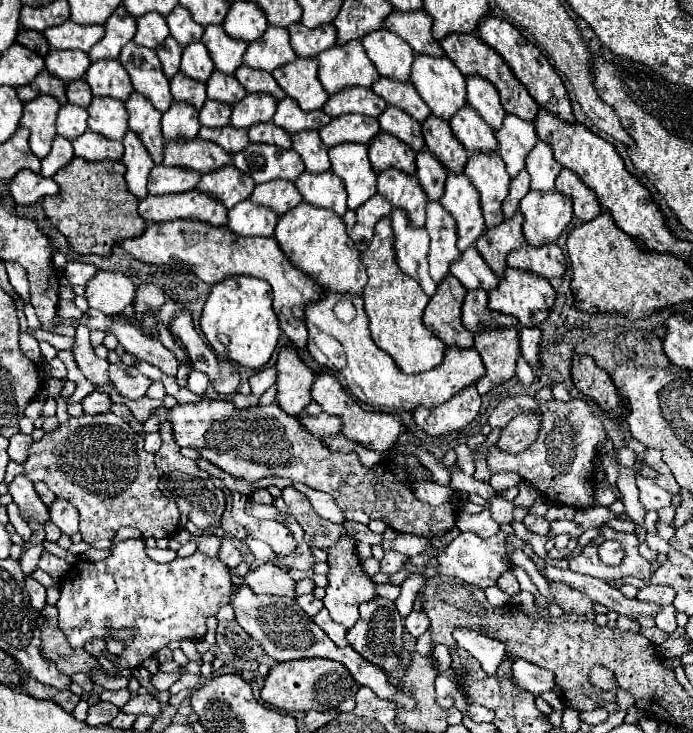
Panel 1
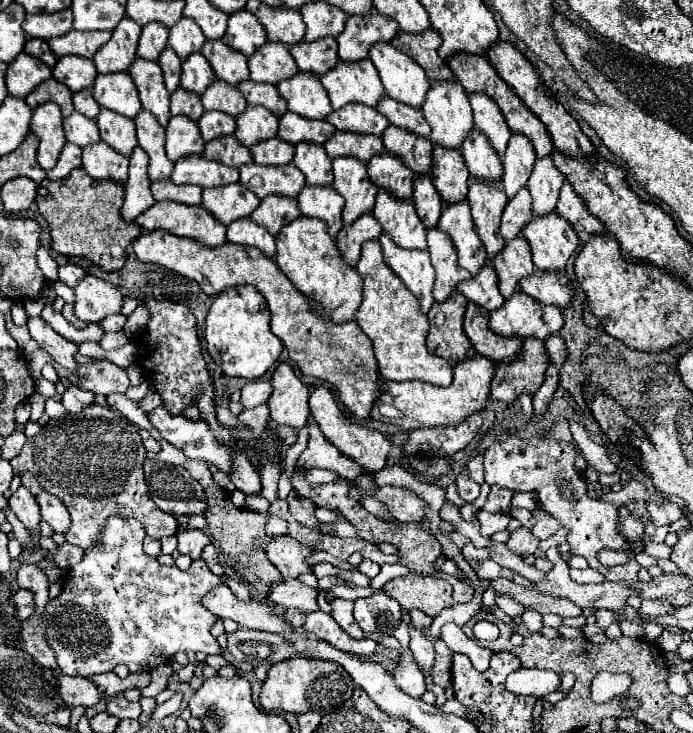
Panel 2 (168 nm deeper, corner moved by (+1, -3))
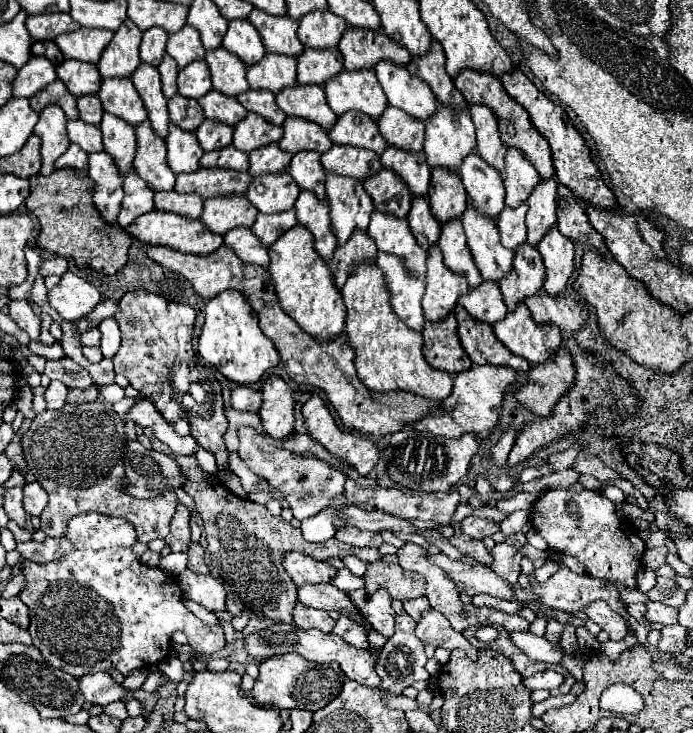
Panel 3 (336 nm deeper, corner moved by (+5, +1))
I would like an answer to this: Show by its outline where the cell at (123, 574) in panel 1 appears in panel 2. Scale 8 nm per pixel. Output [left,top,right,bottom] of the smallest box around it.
[44,516,222,676]

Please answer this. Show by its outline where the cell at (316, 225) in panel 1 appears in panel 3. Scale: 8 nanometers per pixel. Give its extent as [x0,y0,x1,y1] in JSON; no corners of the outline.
[268,224,346,342]

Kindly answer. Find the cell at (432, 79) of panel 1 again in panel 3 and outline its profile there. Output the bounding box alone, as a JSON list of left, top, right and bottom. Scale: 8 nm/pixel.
[424,106,476,172]

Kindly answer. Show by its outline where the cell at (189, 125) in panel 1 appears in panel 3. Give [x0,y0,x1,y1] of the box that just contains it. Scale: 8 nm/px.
[166,126,204,174]

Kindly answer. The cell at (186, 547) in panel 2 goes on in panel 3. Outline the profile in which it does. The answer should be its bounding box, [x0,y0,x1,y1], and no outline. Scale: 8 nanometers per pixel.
[164,504,190,552]

